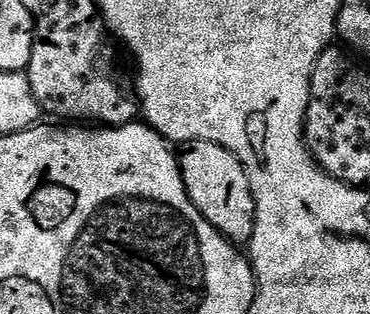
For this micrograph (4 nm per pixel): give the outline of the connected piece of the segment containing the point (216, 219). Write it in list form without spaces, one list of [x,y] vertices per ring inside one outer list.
[[[193,141],[178,152],[183,184],[197,209],[219,232],[236,245],[250,244],[255,232],[255,202],[243,162],[213,141]]]

